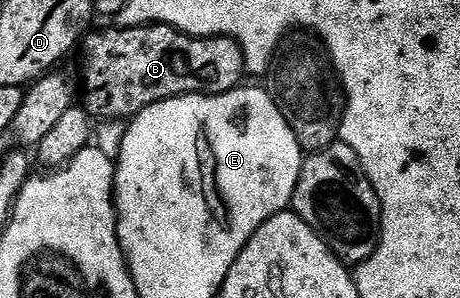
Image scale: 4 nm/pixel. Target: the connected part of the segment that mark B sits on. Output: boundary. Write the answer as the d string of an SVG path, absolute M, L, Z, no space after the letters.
M150 23L148 27L123 27L110 25L106 31L97 31L86 34L83 39L85 47L85 60L81 63L81 79L85 82L85 100L83 106L90 120L97 119L122 119L128 120L130 117L140 113L143 108L150 107L153 103L158 103L164 99L174 99L177 95L218 95L233 91L242 82L241 75L246 74L245 58L241 52L241 47L233 39L218 37L216 39L198 39L192 35L184 35L182 31L177 31L174 27L168 27L162 23Z

